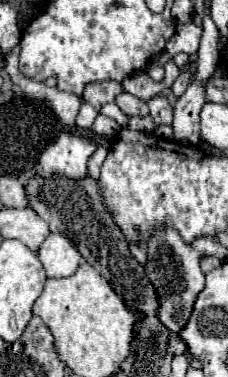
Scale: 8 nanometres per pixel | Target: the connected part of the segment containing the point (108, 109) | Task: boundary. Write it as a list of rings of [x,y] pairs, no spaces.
[[[106,103],[106,105],[100,109],[100,113],[106,115],[106,117],[112,117],[112,119],[118,121],[120,125],[126,125],[126,121],[128,121],[128,117],[124,117],[124,113],[118,109],[116,103]]]

